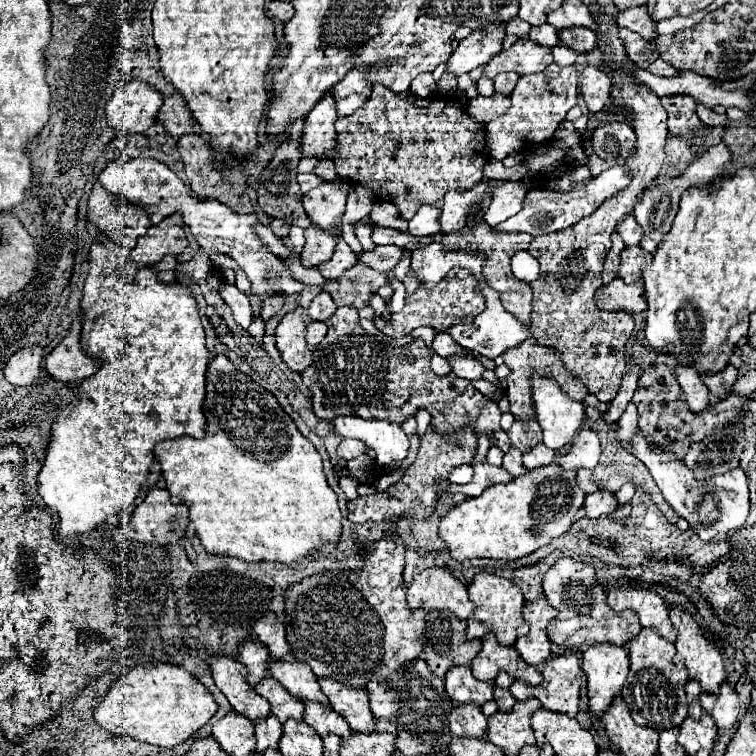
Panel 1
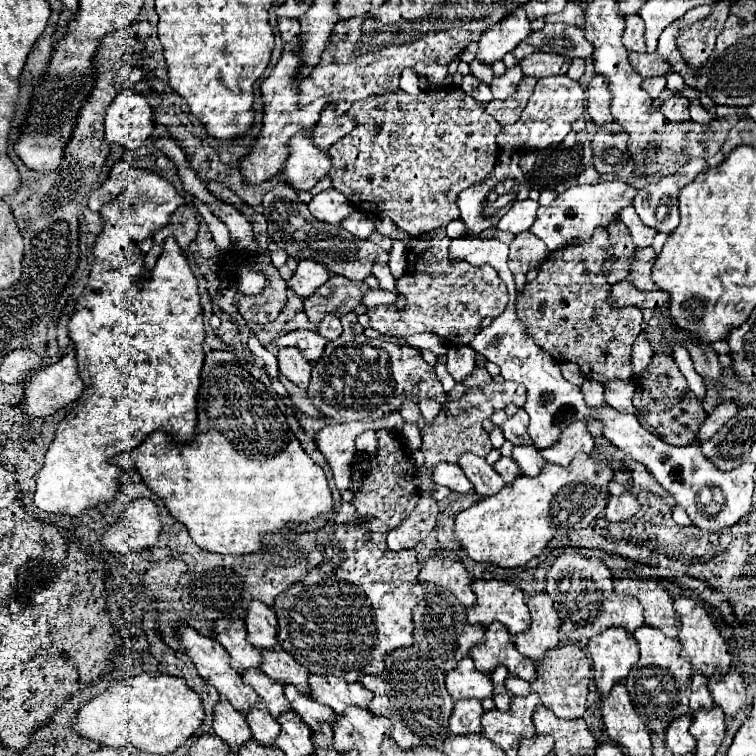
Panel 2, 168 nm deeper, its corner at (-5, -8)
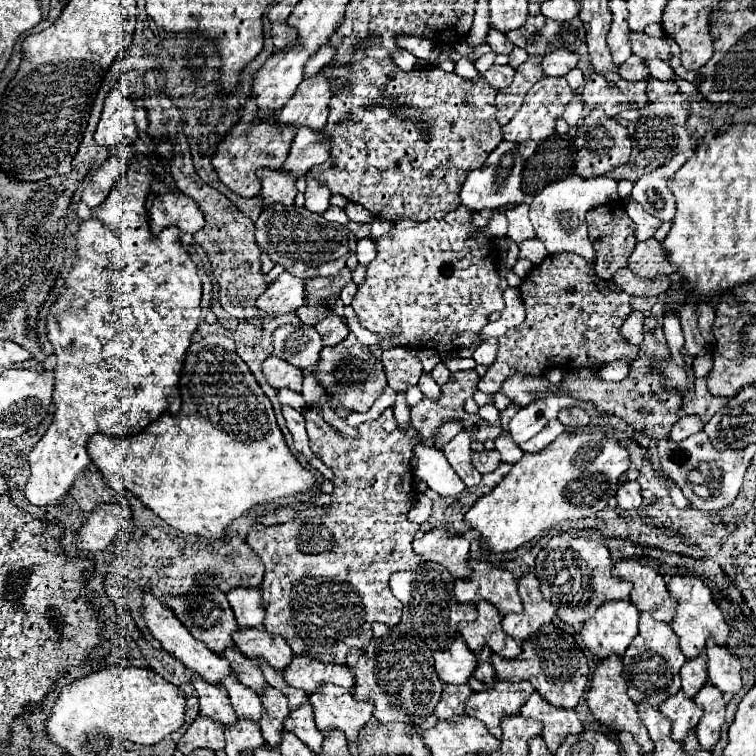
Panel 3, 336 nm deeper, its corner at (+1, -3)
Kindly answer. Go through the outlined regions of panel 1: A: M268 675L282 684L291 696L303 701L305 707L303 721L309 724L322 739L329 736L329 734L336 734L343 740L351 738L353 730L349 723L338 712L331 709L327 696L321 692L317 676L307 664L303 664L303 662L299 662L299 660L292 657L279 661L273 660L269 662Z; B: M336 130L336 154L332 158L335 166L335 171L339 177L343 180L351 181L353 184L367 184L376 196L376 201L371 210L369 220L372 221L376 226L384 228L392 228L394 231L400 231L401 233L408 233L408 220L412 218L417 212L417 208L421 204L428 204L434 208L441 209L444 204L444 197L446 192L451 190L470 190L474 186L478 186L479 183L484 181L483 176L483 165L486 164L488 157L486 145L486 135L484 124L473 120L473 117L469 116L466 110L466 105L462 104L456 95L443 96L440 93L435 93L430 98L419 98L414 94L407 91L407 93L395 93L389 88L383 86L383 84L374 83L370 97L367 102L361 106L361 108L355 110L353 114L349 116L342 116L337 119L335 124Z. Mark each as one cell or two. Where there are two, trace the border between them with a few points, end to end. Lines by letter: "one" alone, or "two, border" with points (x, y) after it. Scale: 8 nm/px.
A: two, border (303, 701), (316, 701), (329, 707)
B: two, border (377, 200), (385, 199), (390, 201), (407, 221)

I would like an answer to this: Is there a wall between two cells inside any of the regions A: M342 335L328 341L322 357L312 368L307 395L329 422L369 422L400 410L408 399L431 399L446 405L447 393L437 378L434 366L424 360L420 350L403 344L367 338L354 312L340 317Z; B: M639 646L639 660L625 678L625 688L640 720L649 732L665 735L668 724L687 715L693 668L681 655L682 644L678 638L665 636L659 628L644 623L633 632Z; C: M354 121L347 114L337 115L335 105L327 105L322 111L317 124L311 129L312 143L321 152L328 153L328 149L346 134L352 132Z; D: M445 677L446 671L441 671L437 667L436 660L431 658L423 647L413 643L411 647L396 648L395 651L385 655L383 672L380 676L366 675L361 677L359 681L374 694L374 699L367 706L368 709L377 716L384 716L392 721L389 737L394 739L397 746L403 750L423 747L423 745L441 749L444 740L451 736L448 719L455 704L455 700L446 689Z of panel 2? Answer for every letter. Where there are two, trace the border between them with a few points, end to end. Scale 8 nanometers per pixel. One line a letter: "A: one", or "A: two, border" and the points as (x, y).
A: one
B: one
C: one
D: one

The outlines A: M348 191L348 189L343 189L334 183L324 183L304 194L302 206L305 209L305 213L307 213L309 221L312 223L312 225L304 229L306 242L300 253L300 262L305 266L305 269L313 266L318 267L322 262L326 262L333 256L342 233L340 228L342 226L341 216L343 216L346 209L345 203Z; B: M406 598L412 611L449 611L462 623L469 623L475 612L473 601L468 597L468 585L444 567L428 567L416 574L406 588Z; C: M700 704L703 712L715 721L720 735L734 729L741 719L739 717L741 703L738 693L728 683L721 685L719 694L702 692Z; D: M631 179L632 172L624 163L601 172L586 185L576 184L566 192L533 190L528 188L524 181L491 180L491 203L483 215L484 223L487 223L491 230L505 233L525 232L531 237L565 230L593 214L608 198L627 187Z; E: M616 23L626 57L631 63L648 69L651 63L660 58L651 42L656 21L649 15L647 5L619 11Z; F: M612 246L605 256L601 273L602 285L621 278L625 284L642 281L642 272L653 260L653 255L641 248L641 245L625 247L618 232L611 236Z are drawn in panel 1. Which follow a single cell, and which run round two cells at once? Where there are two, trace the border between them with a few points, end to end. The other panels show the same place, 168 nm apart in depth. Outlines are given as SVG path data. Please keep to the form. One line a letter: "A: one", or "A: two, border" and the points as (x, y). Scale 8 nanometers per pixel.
A: two, border (312, 225), (324, 227), (339, 235)
B: one
C: one
D: two, border (529, 188), (523, 199), (522, 207), (491, 227)
E: two, border (618, 27), (626, 27), (650, 41)
F: two, border (626, 247), (619, 255), (618, 276)

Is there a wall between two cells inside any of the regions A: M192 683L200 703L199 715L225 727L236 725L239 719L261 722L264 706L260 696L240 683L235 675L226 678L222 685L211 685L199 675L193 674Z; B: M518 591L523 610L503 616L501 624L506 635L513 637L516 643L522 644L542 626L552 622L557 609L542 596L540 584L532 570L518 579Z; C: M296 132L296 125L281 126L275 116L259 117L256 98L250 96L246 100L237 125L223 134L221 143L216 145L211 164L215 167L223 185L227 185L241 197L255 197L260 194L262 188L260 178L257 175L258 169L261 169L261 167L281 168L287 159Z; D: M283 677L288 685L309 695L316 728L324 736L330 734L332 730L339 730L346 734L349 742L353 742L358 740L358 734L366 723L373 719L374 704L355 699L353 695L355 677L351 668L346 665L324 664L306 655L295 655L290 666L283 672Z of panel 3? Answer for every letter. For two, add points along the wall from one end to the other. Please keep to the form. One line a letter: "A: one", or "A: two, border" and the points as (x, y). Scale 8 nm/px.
A: two, border (221, 685), (225, 688), (231, 707), (238, 719)
B: one
C: one
D: two, border (352, 692), (338, 684), (325, 682), (309, 696)

